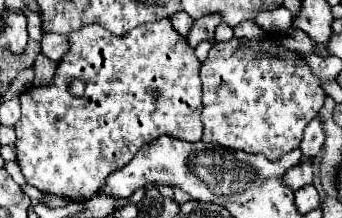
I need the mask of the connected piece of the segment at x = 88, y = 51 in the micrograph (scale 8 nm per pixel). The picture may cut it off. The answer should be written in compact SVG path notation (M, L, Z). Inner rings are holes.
M170 18L136 26L124 36L112 36L112 32L100 28L100 24L88 24L88 28L68 34L68 46L68 52L56 66L52 82L46 86L30 86L20 94L22 118L16 124L16 162L30 186L44 194L86 202L98 194L110 172L124 168L142 146L158 136L170 134L190 142L202 140L200 62L194 48L188 48L188 40L174 30ZM74 78L86 84L84 96L70 92Z

